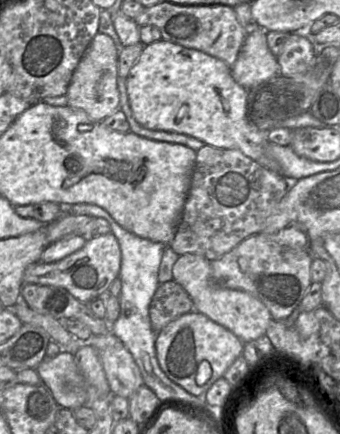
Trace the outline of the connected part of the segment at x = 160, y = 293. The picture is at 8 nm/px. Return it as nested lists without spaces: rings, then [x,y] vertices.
[[[174,280],[158,286],[149,307],[152,330],[156,335],[170,322],[194,310],[187,292]]]

